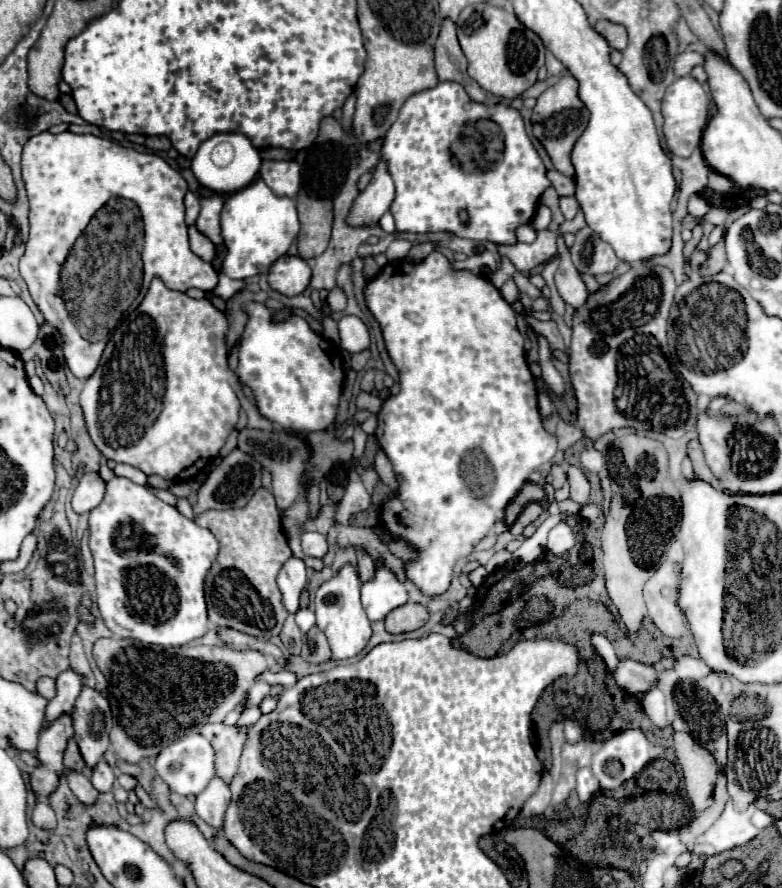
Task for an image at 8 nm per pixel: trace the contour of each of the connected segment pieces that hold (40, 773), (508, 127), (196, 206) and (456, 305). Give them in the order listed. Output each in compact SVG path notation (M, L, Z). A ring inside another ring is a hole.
M62 715L52 723L52 727L40 733L38 741L38 761L40 765L30 773L30 787L38 797L48 797L56 791L60 777L64 775L62 755L66 749L66 741L72 737L72 717Z
M452 81L438 83L432 89L414 93L414 97L408 97L406 103L400 109L398 119L386 133L382 141L382 149L378 153L380 161L386 163L388 173L394 179L396 185L396 197L390 205L390 213L396 223L398 233L452 233L456 237L466 237L474 241L492 241L496 245L514 245L516 243L516 227L526 225L534 219L534 213L538 209L540 197L550 187L550 181L546 177L546 167L534 149L530 137L526 135L524 119L518 109L498 103L496 107L482 105L470 101L464 87ZM468 119L496 119L500 127L504 127L504 159L484 175L464 175L462 171L456 171L452 167L452 159L448 159L448 143L456 139L456 131L468 123ZM460 211L468 213L468 225L460 223Z
M188 191L186 197L184 197L184 203L186 203L186 223L192 225L196 221L196 217L198 217L198 213L200 213L200 201L198 201L198 197L194 193Z
M432 251L420 263L408 263L408 261L388 263L376 279L368 281L366 303L368 303L368 309L374 313L374 317L378 319L380 327L382 327L382 335L384 335L390 359L394 361L394 365L400 371L400 393L394 395L394 397L388 397L384 401L384 405L378 413L378 427L376 427L376 439L380 443L380 447L384 449L384 453L388 455L388 459L392 463L392 469L396 473L396 479L398 479L398 489L392 497L388 497L384 501L380 519L382 519L382 527L388 535L408 543L416 551L416 559L406 561L406 577L414 583L414 587L422 595L434 597L434 595L442 595L450 589L450 583L452 583L452 577L454 577L454 565L462 557L468 557L474 551L474 545L482 537L488 535L488 531L494 527L496 521L504 519L506 505L518 495L522 485L528 481L528 475L532 471L536 471L540 465L548 463L556 455L558 439L556 439L554 433L546 431L544 425L542 425L542 417L540 417L540 411L538 411L538 391L536 391L534 377L528 369L528 363L524 359L524 337L516 327L514 309L510 307L510 303L506 303L502 293L490 281L486 281L478 275L472 275L470 271L456 271L442 253ZM462 473L472 473L476 477L474 493L466 487L466 483L462 479Z

